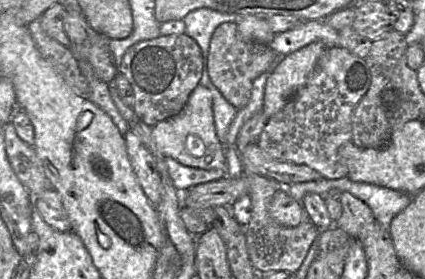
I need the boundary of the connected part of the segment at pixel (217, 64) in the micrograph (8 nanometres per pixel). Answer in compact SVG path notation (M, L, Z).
M223 23L215 29L210 41L208 74L214 86L238 110L249 102L255 78L268 69L277 55L268 45L243 39L236 23Z

